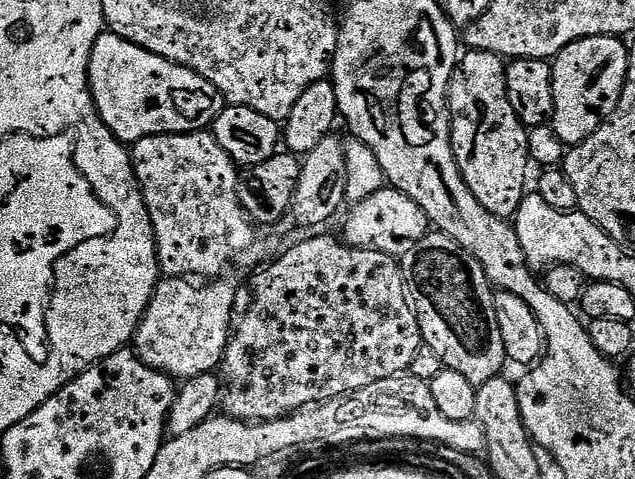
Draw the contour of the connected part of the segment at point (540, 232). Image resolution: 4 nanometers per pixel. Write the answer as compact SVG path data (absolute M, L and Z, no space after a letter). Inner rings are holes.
M529 193L514 215L522 252L529 267L533 271L544 272L554 267L554 260L578 260L572 267L581 270L585 279L604 282L604 227L598 222L590 224L590 218L583 212L574 212L574 220L570 220L570 212L562 220L548 220L544 216L544 205L548 201L545 195Z

